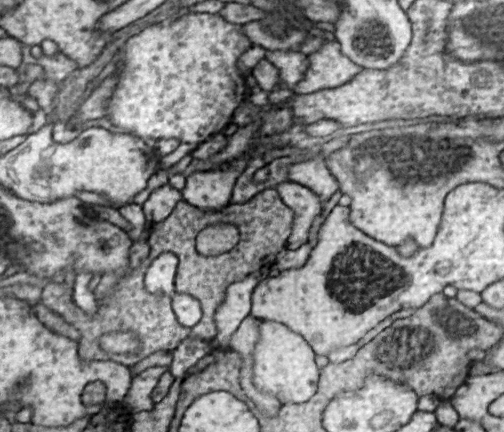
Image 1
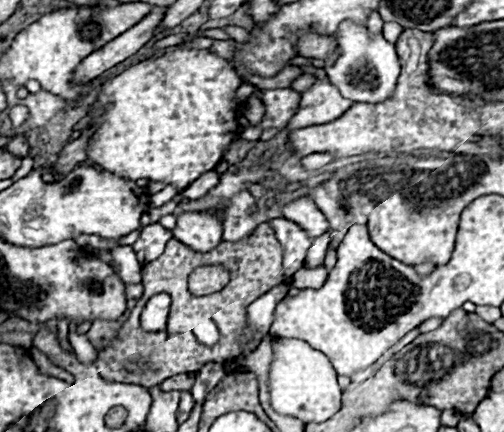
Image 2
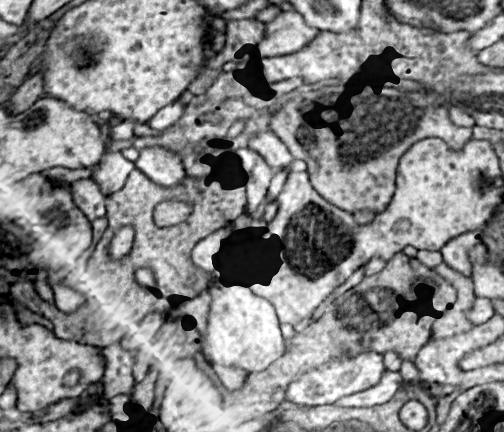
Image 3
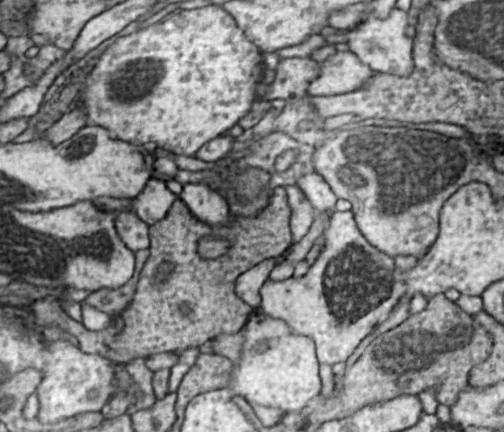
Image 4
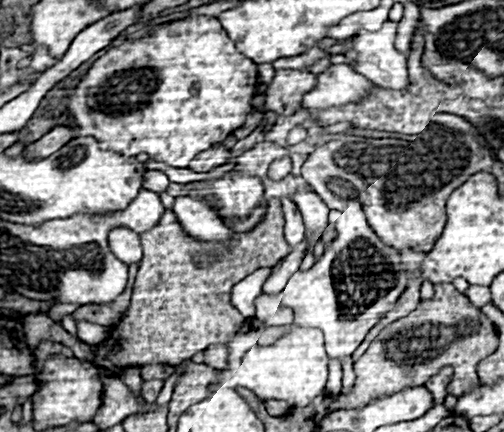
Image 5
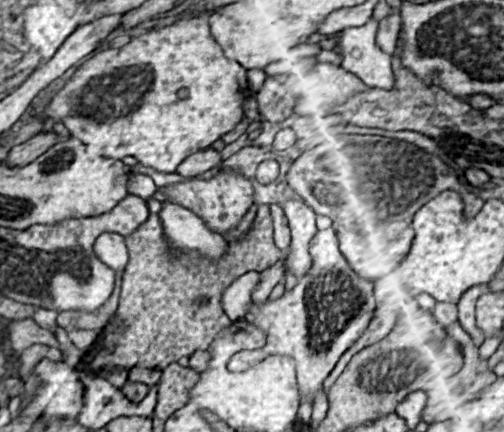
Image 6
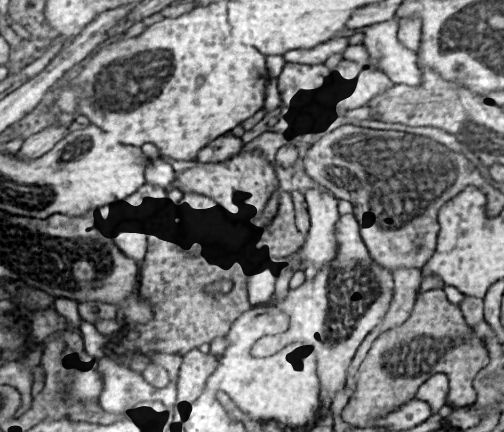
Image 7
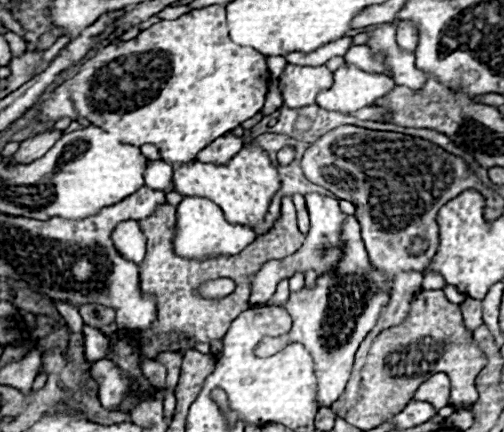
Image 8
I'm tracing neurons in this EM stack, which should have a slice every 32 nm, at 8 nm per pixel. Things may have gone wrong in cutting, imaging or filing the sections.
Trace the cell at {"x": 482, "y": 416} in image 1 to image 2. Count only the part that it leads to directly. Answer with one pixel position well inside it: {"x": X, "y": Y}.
{"x": 495, "y": 415}

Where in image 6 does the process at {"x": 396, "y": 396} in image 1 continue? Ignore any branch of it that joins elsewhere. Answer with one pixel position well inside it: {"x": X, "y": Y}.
{"x": 385, "y": 430}

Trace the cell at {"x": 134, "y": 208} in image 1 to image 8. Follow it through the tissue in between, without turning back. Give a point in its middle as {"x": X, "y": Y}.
{"x": 129, "y": 240}

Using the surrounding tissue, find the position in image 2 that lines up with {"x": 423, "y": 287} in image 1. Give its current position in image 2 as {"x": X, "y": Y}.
{"x": 442, "y": 301}

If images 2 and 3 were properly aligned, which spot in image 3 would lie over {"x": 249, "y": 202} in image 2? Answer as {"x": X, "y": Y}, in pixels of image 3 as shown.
{"x": 212, "y": 131}

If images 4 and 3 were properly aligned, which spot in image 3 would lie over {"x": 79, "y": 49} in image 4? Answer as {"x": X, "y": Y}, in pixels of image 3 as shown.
{"x": 28, "y": 22}

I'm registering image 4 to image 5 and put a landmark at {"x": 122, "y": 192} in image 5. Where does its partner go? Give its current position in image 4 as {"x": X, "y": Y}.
{"x": 129, "y": 182}

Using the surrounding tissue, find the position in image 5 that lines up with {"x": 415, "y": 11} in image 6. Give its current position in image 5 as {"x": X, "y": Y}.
{"x": 431, "y": 15}

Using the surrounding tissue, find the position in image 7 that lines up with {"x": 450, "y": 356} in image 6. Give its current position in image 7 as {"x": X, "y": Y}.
{"x": 478, "y": 349}

